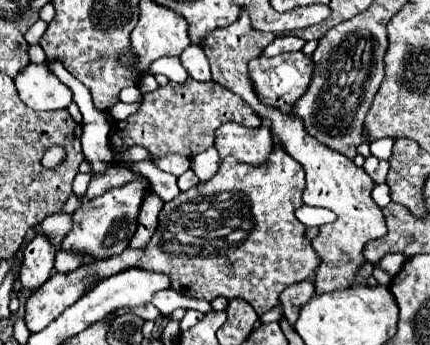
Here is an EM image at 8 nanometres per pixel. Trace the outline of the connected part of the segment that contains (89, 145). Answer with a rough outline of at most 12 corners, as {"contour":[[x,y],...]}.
{"contour":[[47,65],[69,89],[83,115],[81,145],[103,175],[115,161],[109,149],[111,115],[93,107],[89,89],[63,67]]}

